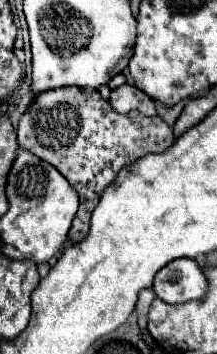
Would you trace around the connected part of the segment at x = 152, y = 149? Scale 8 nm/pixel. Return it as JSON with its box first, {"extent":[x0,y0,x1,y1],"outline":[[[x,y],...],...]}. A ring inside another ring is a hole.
{"extent":[16,87,174,243],"outline":[[[58,87],[42,93],[22,115],[16,133],[20,149],[54,165],[78,193],[80,209],[70,229],[70,239],[74,243],[86,239],[90,215],[98,205],[102,191],[114,183],[118,173],[148,153],[164,153],[174,143],[172,127],[158,115],[146,117],[138,111],[126,115],[114,113],[98,91],[86,87]]]}

